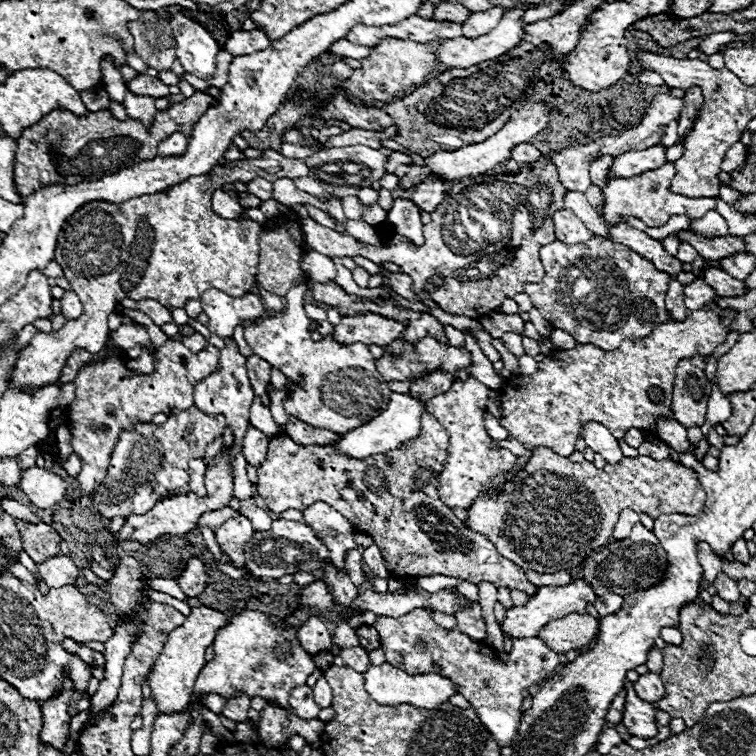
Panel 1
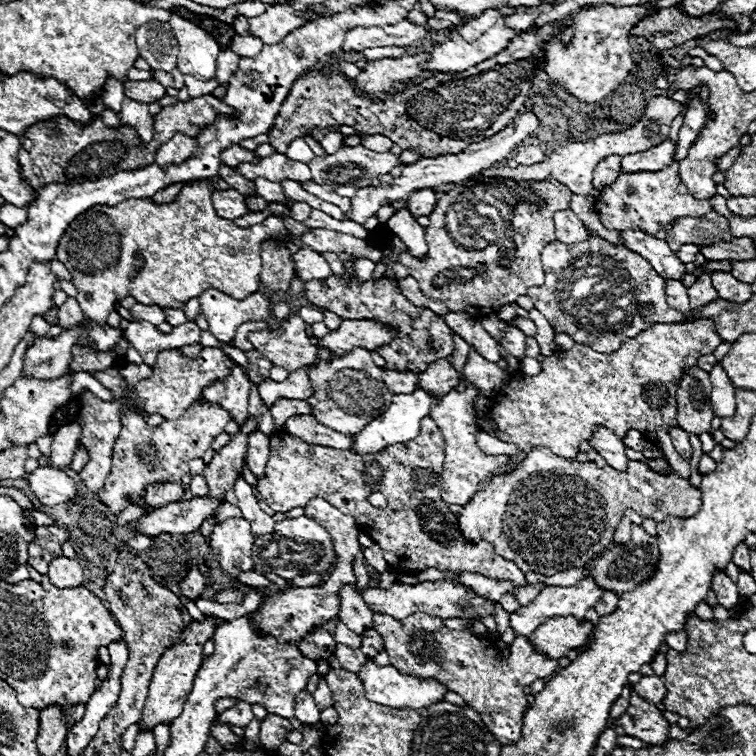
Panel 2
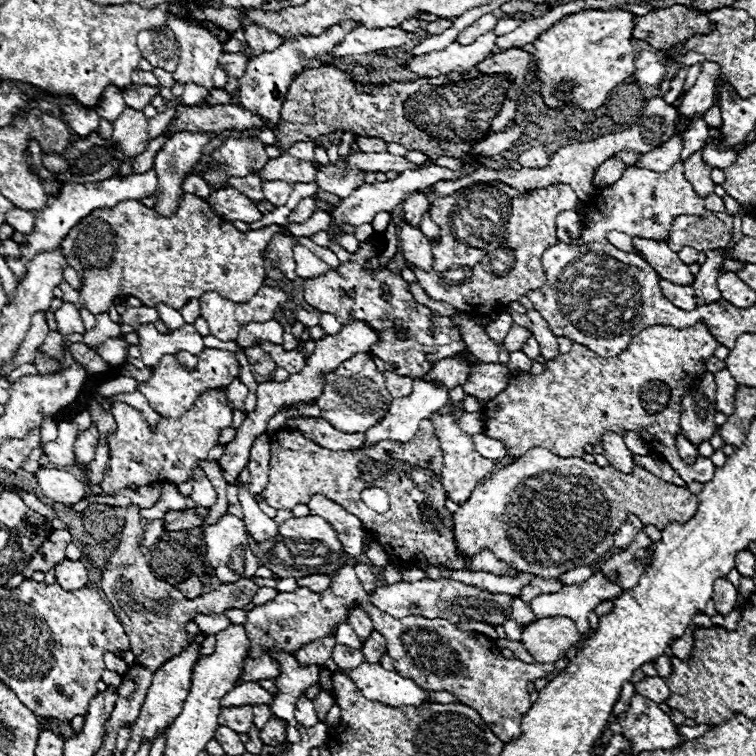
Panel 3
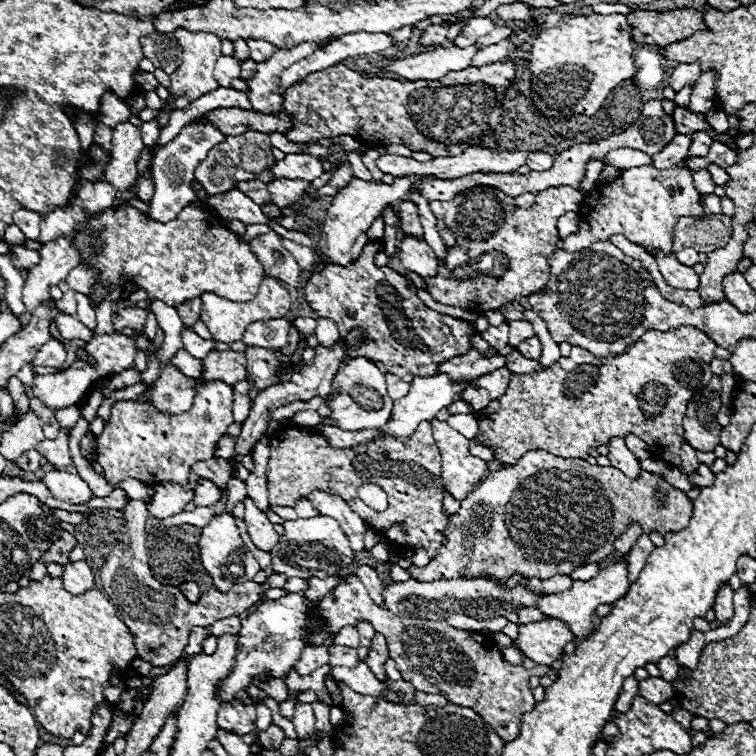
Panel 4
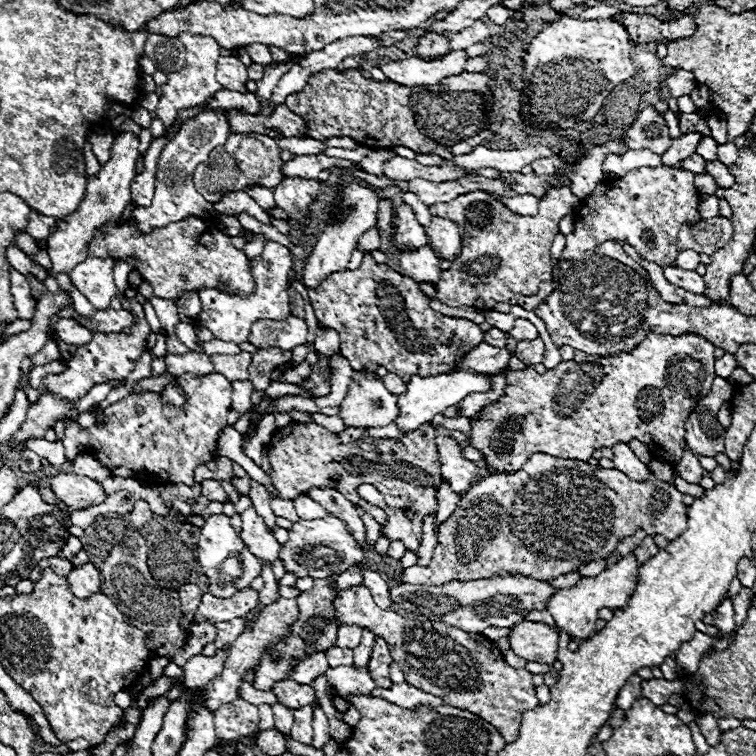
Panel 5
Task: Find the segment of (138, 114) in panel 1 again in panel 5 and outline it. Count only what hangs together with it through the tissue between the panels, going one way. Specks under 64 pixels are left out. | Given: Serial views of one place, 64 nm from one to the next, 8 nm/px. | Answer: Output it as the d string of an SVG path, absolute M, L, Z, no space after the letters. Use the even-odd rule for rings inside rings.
M120 132L114 138L114 146L112 146L112 156L110 160L100 168L100 172L92 178L88 178L88 188L86 188L86 196L82 198L82 204L78 206L78 212L74 212L74 216L70 216L70 220L66 222L68 226L60 226L60 230L50 236L48 242L48 256L52 266L46 268L48 278L58 278L60 274L68 274L74 270L76 264L80 264L82 260L88 258L88 242L94 234L94 230L98 226L102 226L106 220L116 220L126 204L130 202L130 184L136 178L136 160L138 160L138 146L140 140L134 132Z

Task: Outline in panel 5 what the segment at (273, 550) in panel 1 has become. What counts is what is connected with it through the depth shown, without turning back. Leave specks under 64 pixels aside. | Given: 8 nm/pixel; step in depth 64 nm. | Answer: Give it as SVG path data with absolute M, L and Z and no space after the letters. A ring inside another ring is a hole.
M326 516L326 518L294 522L288 542L278 550L278 558L282 560L286 572L296 574L298 578L306 578L306 576L326 578L358 564L362 560L362 546L354 542L352 534L346 530L342 520L334 516ZM292 560L298 562L298 566L292 566Z

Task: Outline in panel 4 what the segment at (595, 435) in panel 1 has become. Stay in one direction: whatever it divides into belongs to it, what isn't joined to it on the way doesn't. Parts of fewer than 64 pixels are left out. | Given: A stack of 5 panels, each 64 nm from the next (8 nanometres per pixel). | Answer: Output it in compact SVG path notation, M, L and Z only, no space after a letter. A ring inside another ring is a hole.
M610 438L608 442L608 460L614 468L618 468L620 472L624 472L626 476L634 478L640 474L640 464L638 464L638 458L628 450L626 442L622 438Z

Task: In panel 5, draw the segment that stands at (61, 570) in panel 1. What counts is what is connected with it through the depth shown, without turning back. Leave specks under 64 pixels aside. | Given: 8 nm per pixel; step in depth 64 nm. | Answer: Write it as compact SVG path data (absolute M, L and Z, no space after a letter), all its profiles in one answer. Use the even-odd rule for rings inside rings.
M90 562L82 566L74 566L66 576L66 580L70 584L70 592L74 592L74 596L78 598L88 598L94 592L100 592L100 586L102 586L100 572Z

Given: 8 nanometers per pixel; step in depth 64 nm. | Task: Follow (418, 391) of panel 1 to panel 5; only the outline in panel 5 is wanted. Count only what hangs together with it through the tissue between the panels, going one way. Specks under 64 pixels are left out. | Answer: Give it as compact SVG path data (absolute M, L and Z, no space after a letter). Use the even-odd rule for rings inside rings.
M482 342L478 348L470 350L468 356L464 356L464 360L460 360L454 368L454 372L458 370L468 370L468 372L482 372L482 374L494 374L500 372L504 368L508 368L508 360L510 360L510 352L506 348L496 348L490 346L486 342Z

